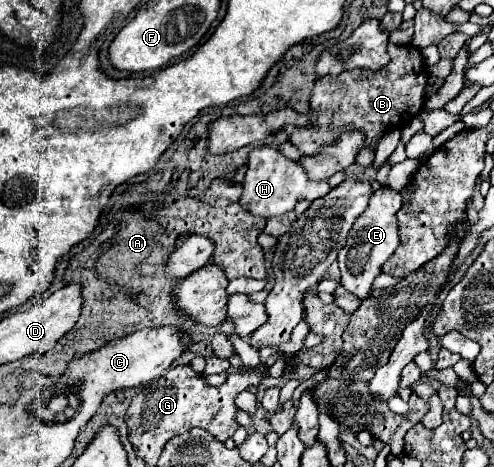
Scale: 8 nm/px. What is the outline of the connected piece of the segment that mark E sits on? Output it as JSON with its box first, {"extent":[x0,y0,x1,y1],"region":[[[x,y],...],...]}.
{"extent":[339,186,401,298],"region":[[[381,186],[377,192],[373,192],[367,212],[363,212],[357,218],[357,224],[353,224],[345,248],[339,256],[339,270],[341,270],[341,286],[345,286],[349,292],[353,292],[359,298],[369,296],[371,284],[377,274],[381,274],[381,264],[395,252],[399,240],[397,240],[397,210],[401,208],[401,196],[399,192],[391,190],[389,186]]]}

